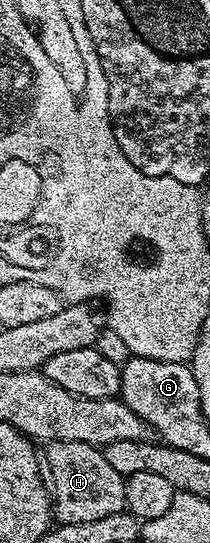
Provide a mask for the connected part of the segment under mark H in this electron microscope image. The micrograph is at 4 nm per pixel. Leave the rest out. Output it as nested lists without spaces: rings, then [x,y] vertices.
[[[79,441],[70,443],[50,442],[43,459],[49,462],[51,479],[51,498],[53,514],[58,524],[99,521],[101,517],[111,517],[111,513],[126,510],[126,476],[111,467],[104,450]]]

